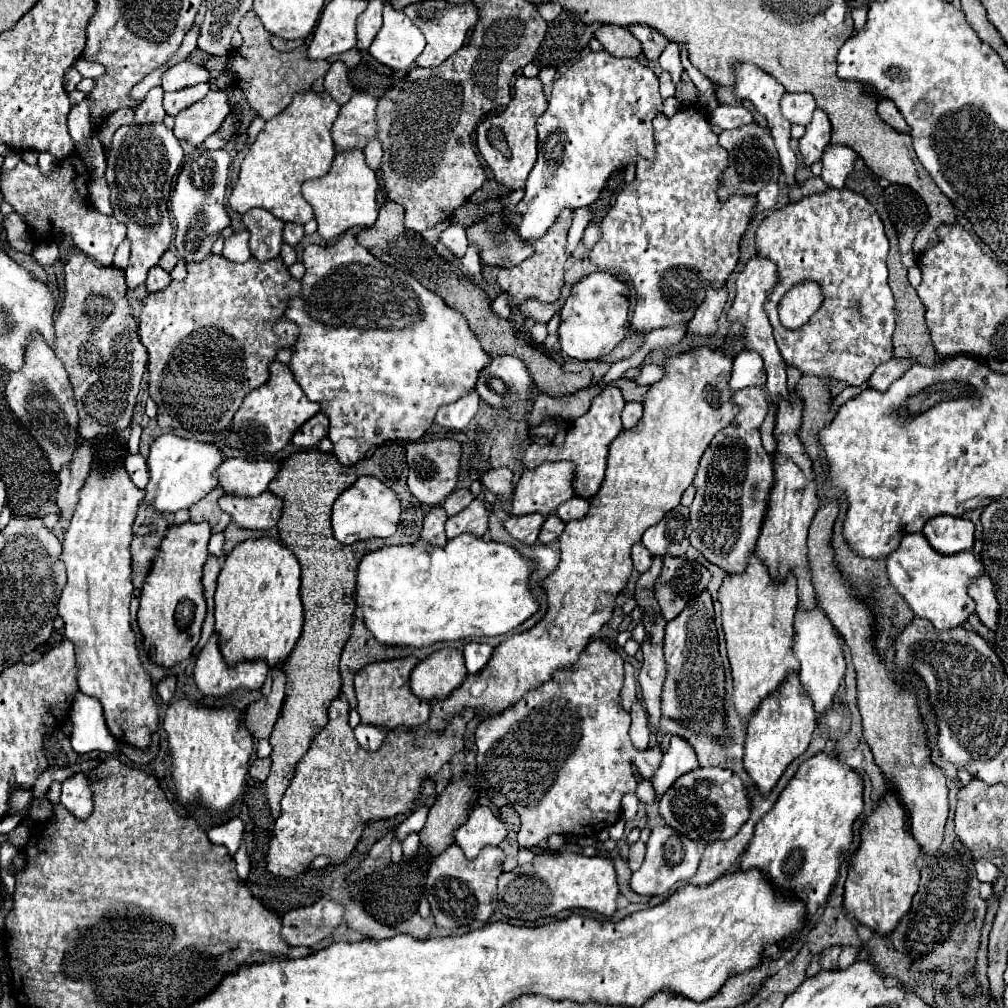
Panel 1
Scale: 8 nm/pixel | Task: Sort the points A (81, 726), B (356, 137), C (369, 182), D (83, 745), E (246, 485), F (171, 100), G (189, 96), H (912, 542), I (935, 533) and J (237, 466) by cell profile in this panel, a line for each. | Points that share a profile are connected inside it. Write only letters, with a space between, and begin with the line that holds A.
A D
B
C
E J
F G
H
I

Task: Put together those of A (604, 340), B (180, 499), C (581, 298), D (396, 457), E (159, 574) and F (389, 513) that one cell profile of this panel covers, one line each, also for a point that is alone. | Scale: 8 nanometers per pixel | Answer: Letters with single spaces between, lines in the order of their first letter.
A C
B
D
E
F

